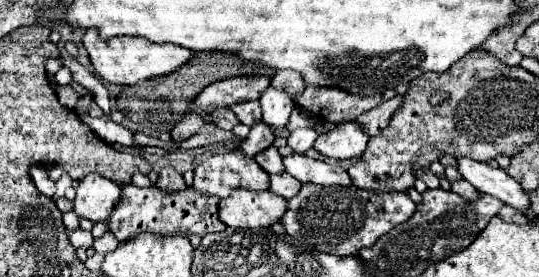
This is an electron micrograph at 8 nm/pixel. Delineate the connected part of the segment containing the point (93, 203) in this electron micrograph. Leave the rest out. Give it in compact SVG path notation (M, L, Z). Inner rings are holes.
M89 174L83 180L85 180L85 194L81 196L79 188L77 188L77 196L73 200L73 210L77 212L77 216L85 216L93 222L107 220L113 204L117 202L117 196L121 196L121 190L117 188L115 182L99 176L99 174ZM101 182L109 182L109 184L103 186L103 190L101 190Z

